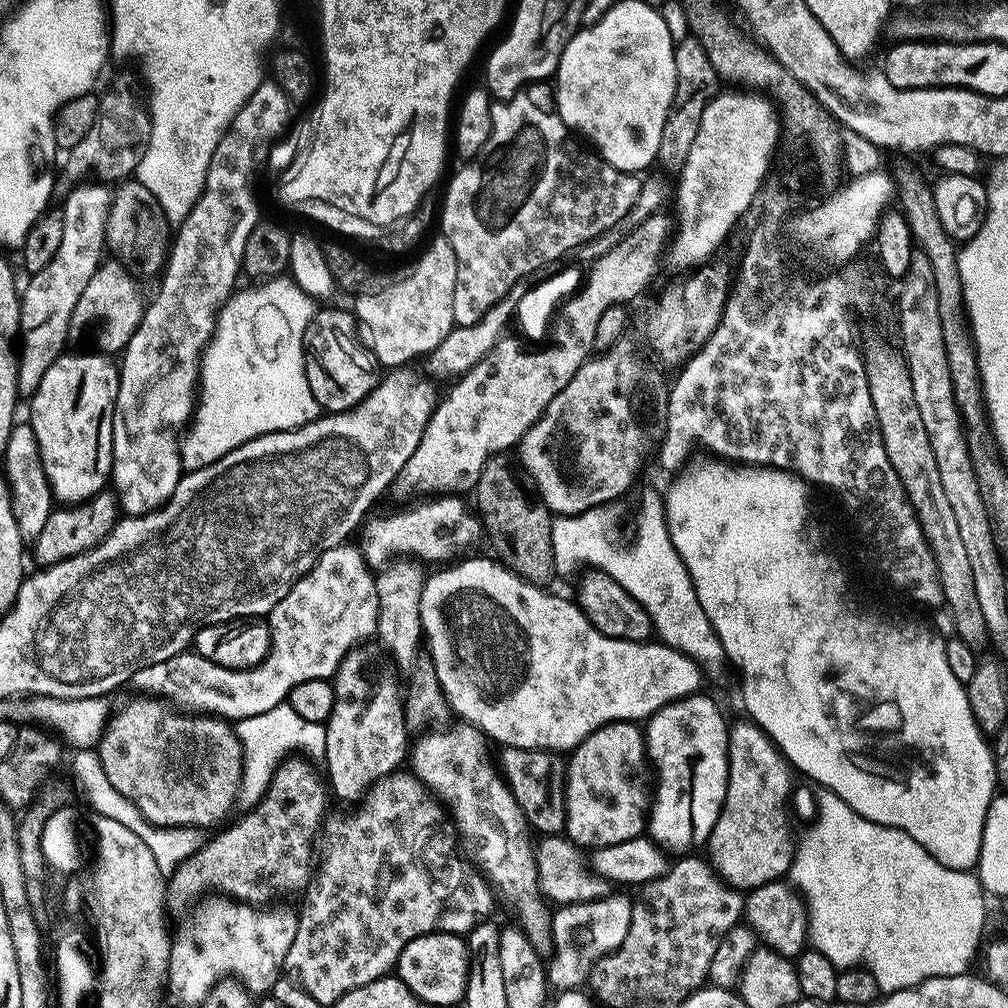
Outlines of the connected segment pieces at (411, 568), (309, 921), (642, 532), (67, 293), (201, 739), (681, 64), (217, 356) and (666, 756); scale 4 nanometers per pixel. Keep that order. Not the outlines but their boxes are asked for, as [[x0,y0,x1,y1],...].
[[375,562,426,674],[284,770,494,1006],[551,490,730,681],[18,182,113,397],[98,694,244,830],[657,34,722,170],[180,278,322,472],[644,695,730,854]]

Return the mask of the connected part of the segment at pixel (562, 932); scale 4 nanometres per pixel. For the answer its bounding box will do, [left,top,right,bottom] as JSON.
[546,896,632,991]

